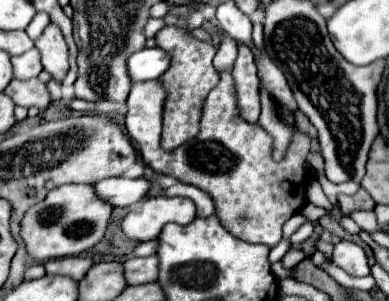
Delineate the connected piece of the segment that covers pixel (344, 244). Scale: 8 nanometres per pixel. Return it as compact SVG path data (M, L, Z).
M339 241L335 245L335 251L333 251L333 263L341 269L345 269L349 275L355 275L355 277L365 277L369 275L369 265L367 265L367 257L365 257L365 251L351 243L351 241Z

